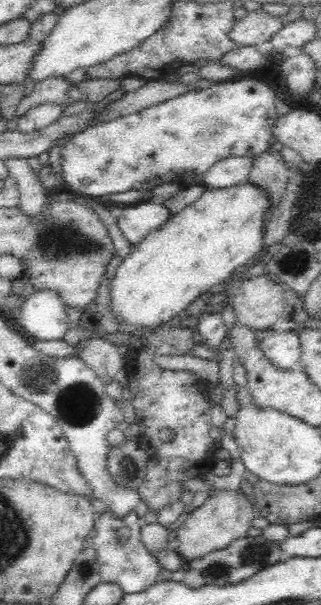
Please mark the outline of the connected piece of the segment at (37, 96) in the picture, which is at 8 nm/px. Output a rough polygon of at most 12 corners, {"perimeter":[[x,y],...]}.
{"perimeter":[[65,78],[42,80],[18,104],[16,116],[42,104],[72,105],[74,84]]}

